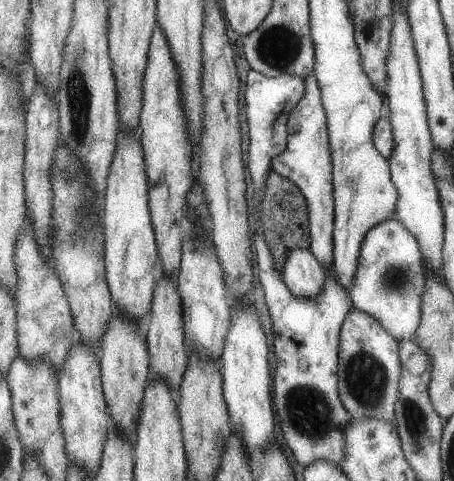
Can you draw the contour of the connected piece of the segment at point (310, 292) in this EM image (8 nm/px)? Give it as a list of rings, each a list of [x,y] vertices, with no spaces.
[[[293,248],[281,265],[281,285],[293,297],[313,298],[321,292],[326,273],[309,249]]]

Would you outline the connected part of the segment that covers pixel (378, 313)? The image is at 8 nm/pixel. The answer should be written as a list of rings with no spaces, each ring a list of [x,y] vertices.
[[[394,218],[379,222],[363,236],[349,298],[353,309],[371,316],[397,342],[412,340],[420,321],[425,268],[415,238]]]

